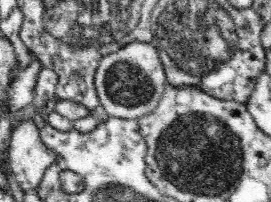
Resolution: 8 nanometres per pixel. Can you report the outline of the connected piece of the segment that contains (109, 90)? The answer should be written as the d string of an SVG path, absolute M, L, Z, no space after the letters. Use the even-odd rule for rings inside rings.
M148 39L130 42L117 52L102 56L94 83L103 113L136 121L153 112L168 85L157 49Z

